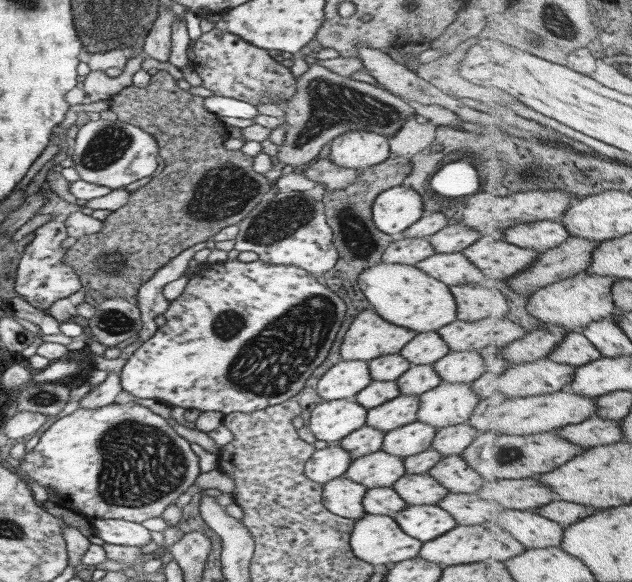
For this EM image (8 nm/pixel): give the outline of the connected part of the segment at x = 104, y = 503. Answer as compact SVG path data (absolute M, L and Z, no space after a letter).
M129 401L89 409L79 407L71 414L51 419L35 447L19 461L19 470L45 490L53 490L57 494L53 499L57 506L74 511L88 521L113 519L140 523L161 516L165 507L179 494L191 491L200 474L197 462L189 443L177 435L164 418Z

